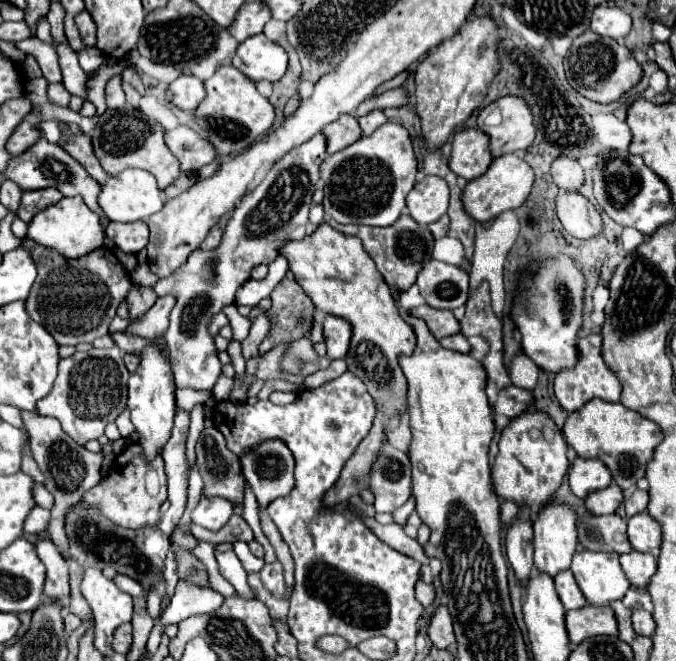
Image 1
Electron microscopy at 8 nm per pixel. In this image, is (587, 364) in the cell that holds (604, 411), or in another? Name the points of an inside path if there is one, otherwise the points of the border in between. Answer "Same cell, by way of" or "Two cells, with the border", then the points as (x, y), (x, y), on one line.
Two cells, with the border (569, 413), (577, 412), (594, 398), (601, 398), (604, 402), (621, 403)

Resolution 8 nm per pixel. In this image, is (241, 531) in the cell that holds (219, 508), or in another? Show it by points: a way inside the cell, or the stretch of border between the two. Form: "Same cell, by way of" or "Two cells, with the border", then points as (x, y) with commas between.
Two cells, with the border (193, 524), (197, 524), (198, 526), (201, 526), (202, 528), (205, 528), (206, 530), (212, 532), (219, 532), (228, 523), (228, 520), (235, 513)

